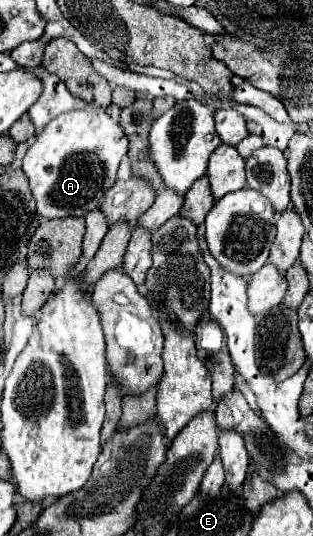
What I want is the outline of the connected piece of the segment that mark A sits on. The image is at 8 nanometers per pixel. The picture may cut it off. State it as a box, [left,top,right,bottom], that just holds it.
[22,109,126,219]

